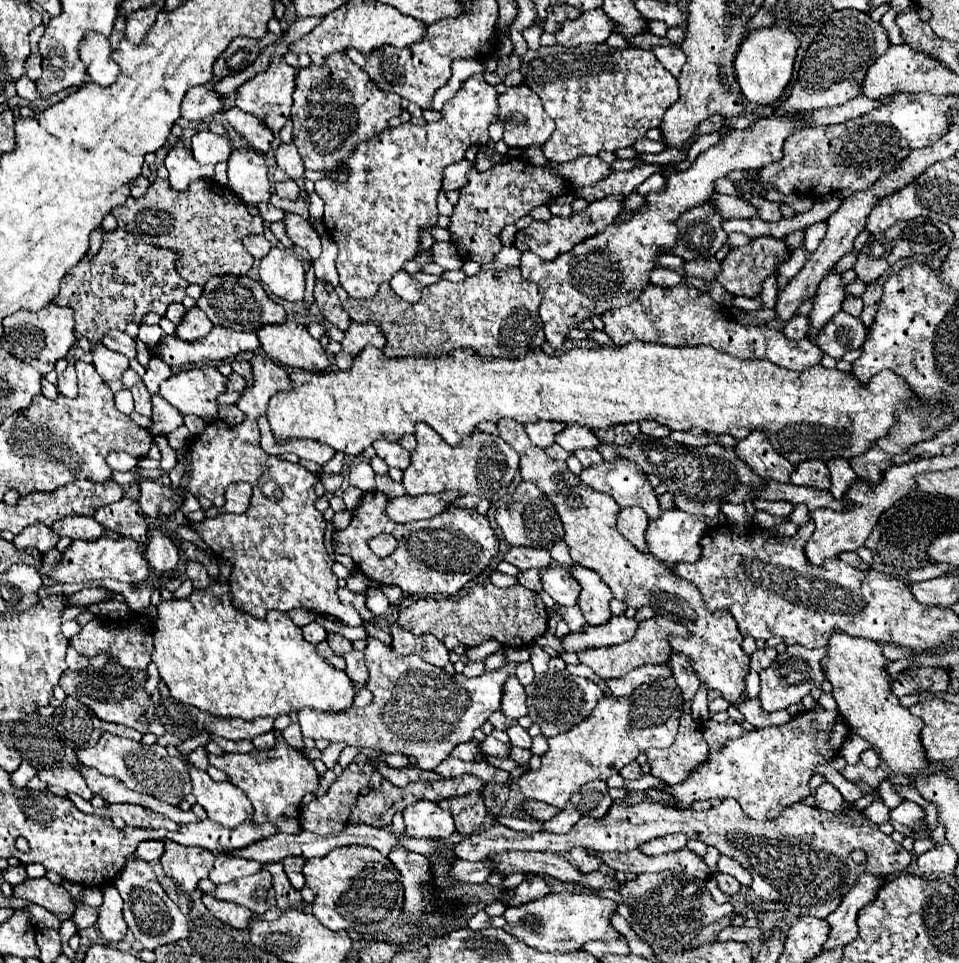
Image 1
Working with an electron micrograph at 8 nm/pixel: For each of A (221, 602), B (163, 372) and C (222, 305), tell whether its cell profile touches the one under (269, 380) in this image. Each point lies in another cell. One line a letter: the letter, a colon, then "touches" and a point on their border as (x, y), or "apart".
A: touches (249, 612)
B: apart
C: apart

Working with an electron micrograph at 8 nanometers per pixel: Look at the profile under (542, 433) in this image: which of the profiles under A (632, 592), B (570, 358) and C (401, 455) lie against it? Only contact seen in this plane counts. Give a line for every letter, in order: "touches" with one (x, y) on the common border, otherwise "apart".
A: touches (531, 438)
B: touches (546, 420)
C: apart

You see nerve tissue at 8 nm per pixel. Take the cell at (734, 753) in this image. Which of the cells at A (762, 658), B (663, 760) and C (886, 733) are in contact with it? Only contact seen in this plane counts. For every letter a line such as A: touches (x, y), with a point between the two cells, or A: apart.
A: apart
B: touches (689, 772)
C: touches (845, 720)

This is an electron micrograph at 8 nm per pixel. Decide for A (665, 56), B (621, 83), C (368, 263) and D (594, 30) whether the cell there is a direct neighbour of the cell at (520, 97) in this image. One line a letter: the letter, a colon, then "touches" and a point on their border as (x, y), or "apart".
A: apart
B: touches (544, 110)
C: touches (498, 106)
D: apart

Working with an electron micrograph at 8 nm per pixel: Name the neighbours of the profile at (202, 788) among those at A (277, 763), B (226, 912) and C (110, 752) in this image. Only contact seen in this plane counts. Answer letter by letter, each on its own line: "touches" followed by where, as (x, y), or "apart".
A: touches (245, 795)
B: apart
C: touches (189, 776)

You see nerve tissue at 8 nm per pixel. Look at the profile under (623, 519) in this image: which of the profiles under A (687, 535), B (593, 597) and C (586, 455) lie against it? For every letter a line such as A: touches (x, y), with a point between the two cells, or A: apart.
A: touches (645, 536)
B: apart
C: apart

